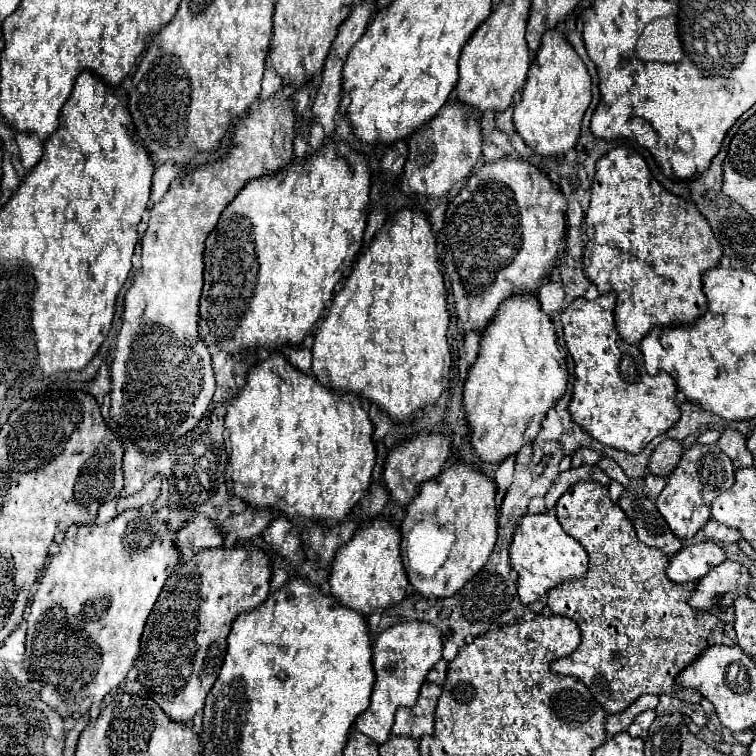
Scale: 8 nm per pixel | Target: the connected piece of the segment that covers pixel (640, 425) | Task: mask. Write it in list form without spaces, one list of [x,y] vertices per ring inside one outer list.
[[[609,291],[595,301],[575,299],[571,307],[561,311],[565,343],[575,361],[575,383],[567,411],[595,441],[637,455],[649,441],[671,429],[681,411],[675,403],[677,387],[671,375],[647,375],[639,347],[625,345],[615,331],[615,299],[615,291]]]

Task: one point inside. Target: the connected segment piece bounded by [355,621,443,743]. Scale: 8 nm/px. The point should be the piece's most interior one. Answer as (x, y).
(403, 655)

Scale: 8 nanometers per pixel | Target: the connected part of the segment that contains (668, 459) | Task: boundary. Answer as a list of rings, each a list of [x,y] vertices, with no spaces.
[[[671,439],[661,441],[653,451],[653,455],[649,457],[649,473],[667,477],[673,471],[673,467],[679,463],[681,455],[683,455],[683,445],[679,441]]]

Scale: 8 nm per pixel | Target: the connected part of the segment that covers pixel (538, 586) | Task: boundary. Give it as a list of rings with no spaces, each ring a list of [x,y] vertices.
[[[539,513],[539,515],[525,515],[521,525],[517,527],[511,547],[509,547],[509,561],[513,569],[519,573],[517,591],[523,603],[535,603],[543,593],[557,587],[559,583],[575,577],[583,577],[587,573],[589,557],[579,541],[567,535],[561,529],[561,523],[555,515]]]

